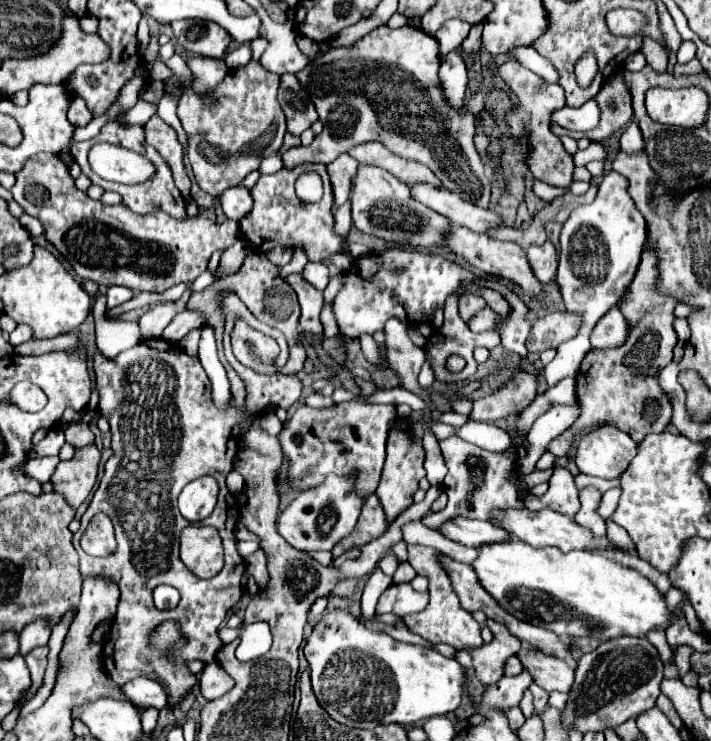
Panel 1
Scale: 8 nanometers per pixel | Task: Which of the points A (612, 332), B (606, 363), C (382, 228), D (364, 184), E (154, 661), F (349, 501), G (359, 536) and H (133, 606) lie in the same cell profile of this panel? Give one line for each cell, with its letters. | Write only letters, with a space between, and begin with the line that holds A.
A
B
C D
E H
F
G

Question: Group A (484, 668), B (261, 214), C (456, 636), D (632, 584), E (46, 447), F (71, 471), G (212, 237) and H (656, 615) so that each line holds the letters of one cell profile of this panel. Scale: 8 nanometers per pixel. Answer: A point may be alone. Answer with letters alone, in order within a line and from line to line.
A
B
C
D H
E
F
G

